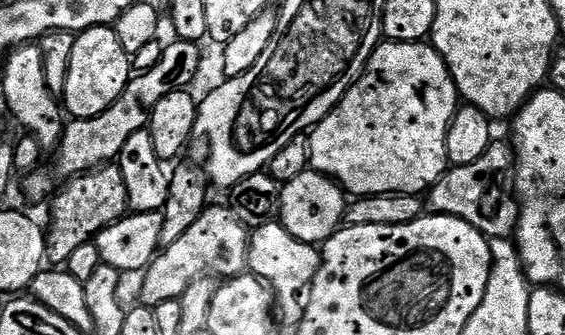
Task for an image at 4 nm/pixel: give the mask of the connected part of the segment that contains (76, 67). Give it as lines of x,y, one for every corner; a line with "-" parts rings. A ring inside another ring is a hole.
95,26
76,34
74,52
70,52
70,72
66,72
66,88
62,106
73,119
97,118
122,96
129,80
134,77
133,55
122,48
112,26

